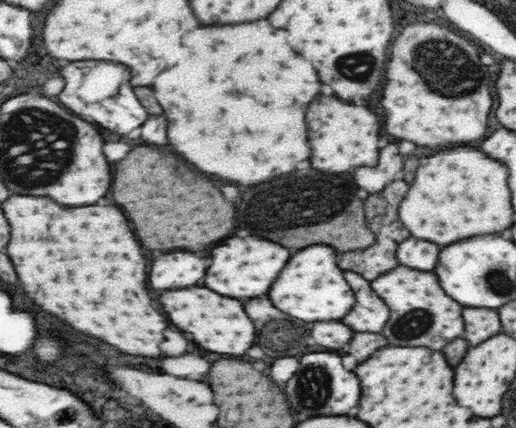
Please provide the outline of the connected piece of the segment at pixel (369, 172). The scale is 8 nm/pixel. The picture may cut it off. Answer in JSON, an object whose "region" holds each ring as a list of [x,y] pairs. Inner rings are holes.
{"region":[[[394,144],[380,150],[380,166],[374,168],[356,168],[356,186],[364,188],[368,194],[380,192],[394,176],[402,170],[402,158]]]}

